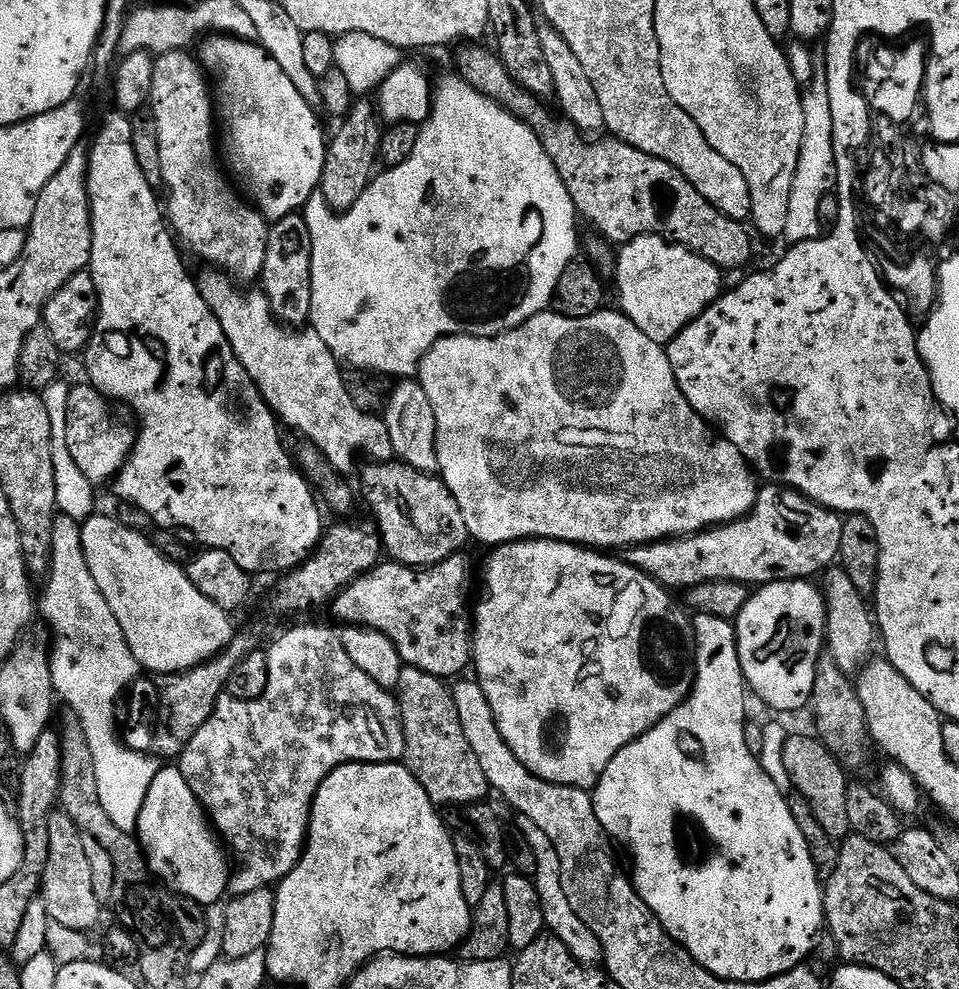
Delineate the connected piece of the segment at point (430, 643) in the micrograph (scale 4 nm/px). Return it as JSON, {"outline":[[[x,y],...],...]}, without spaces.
{"outline":[[[467,551],[455,552],[450,558],[429,568],[408,568],[405,564],[381,562],[365,576],[341,590],[336,599],[331,601],[330,609],[341,620],[341,625],[369,628],[386,634],[386,638],[394,642],[405,665],[437,676],[442,681],[451,681],[464,674],[459,672],[467,668],[469,671],[472,664],[474,612],[470,601],[474,596],[474,580],[472,584],[472,560],[468,555]]]}

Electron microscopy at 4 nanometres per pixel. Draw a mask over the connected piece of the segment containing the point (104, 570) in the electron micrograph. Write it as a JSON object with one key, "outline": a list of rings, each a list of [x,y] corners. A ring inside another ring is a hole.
{"outline":[[[93,514],[83,521],[82,550],[141,669],[149,668],[152,674],[185,672],[212,660],[232,640],[233,617],[210,602],[190,582],[187,571],[177,561],[167,560],[148,537],[108,516]]]}

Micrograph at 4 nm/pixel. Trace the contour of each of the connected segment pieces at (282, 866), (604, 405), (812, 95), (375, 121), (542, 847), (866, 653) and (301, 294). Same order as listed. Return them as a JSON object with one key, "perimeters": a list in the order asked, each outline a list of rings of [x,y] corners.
{"perimeters":[[[[300,624],[297,628],[290,629],[285,636],[278,637],[272,648],[267,649],[267,653],[270,682],[266,686],[266,694],[262,694],[262,698],[257,700],[239,700],[227,694],[221,696],[202,730],[198,730],[194,738],[190,738],[190,746],[186,746],[186,750],[178,758],[181,774],[186,778],[186,782],[190,782],[190,790],[194,790],[198,802],[208,814],[213,829],[230,853],[228,892],[233,897],[254,894],[254,890],[272,888],[284,880],[290,870],[294,870],[300,855],[304,853],[308,823],[312,817],[312,803],[322,782],[331,772],[344,764],[390,764],[403,761],[404,758],[404,727],[397,697],[389,689],[378,686],[378,682],[374,682],[374,678],[369,678],[363,670],[358,670],[358,666],[354,666],[354,661],[350,659],[350,654],[346,654],[346,646],[342,646],[342,638],[335,627],[332,629],[323,628],[320,624]]],[[[545,310],[538,313],[534,318],[527,320],[520,328],[503,332],[501,336],[491,336],[491,338],[447,336],[438,342],[434,342],[432,349],[422,358],[418,369],[418,379],[422,390],[426,390],[426,398],[430,398],[430,406],[434,406],[436,449],[438,450],[438,462],[440,463],[438,472],[443,479],[444,485],[450,490],[450,494],[454,494],[454,498],[462,510],[462,518],[466,518],[466,530],[473,541],[477,540],[480,544],[488,544],[487,546],[499,546],[509,544],[511,540],[539,538],[542,540],[564,540],[567,544],[579,544],[593,550],[616,550],[612,548],[627,550],[633,544],[652,544],[656,540],[690,536],[693,532],[702,532],[706,528],[714,528],[721,524],[730,524],[733,520],[740,519],[741,516],[747,516],[756,505],[758,483],[756,484],[757,477],[754,475],[753,469],[750,467],[748,461],[744,459],[743,454],[731,442],[713,431],[709,424],[697,414],[694,406],[690,406],[690,402],[686,402],[686,398],[674,378],[674,370],[670,366],[670,358],[668,357],[665,345],[646,338],[646,334],[642,334],[642,330],[638,330],[638,326],[634,326],[634,322],[630,322],[630,318],[626,318],[623,312],[619,310],[613,310],[613,312],[608,311],[601,310],[594,313],[590,318],[566,318],[557,314],[555,310]]],[[[817,74],[806,85],[804,92],[804,113],[806,114],[806,130],[802,138],[802,150],[798,154],[798,170],[794,174],[794,186],[790,186],[790,214],[786,214],[786,230],[783,239],[789,245],[805,244],[808,240],[817,239],[822,229],[818,218],[818,206],[822,198],[829,195],[836,179],[836,159],[834,158],[834,114],[830,110],[830,90],[827,75]]],[[[357,99],[341,124],[344,125],[337,130],[336,137],[331,137],[326,154],[326,166],[322,170],[318,189],[319,195],[324,197],[329,208],[338,213],[350,210],[350,206],[354,206],[354,202],[362,198],[362,194],[372,183],[380,158],[382,131],[378,109],[371,99]]],[[[521,819],[518,827],[526,842],[530,842],[530,847],[534,850],[534,858],[538,858],[534,881],[541,898],[542,913],[545,915],[545,929],[560,939],[562,946],[566,946],[566,950],[574,954],[578,963],[589,966],[599,965],[604,959],[604,951],[594,930],[590,930],[590,926],[586,926],[586,922],[582,922],[578,914],[574,914],[574,906],[570,906],[570,898],[566,898],[566,890],[562,890],[562,862],[558,862],[558,850],[554,850],[554,842],[550,842],[550,838],[546,838],[546,834],[542,834],[542,830],[538,830],[538,826],[534,826],[532,820]]],[[[833,566],[827,569],[823,577],[824,610],[826,613],[826,652],[843,672],[859,673],[873,655],[872,647],[878,644],[878,629],[873,609],[866,601],[865,593],[854,586],[850,574],[843,567]]],[[[303,215],[287,216],[269,227],[262,291],[273,316],[281,324],[296,330],[309,323],[312,314],[312,243]]]]}

